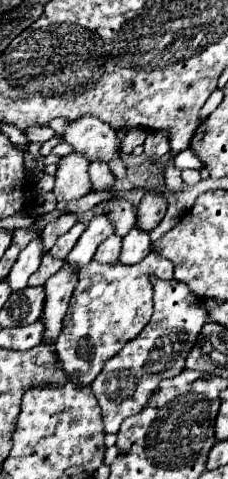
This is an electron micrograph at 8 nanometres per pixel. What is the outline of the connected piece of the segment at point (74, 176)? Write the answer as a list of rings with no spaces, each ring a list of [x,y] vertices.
[[[72,151],[70,155],[60,157],[56,165],[58,171],[56,171],[54,195],[58,199],[58,207],[66,207],[90,193],[92,185],[88,177],[88,165],[90,165],[88,157],[82,157],[82,153]]]

